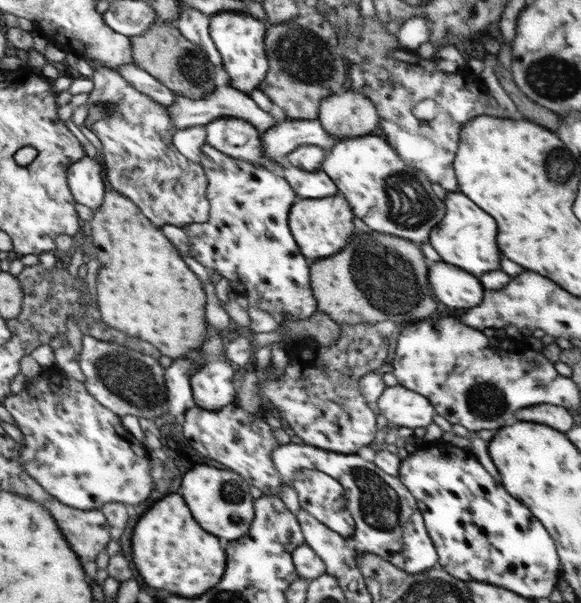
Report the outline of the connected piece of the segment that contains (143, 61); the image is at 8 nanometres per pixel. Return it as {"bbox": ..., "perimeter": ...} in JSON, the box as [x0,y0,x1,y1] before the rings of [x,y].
{"bbox":[130,20,214,100],"perimeter":[[[156,20],[142,34],[130,38],[133,63],[175,95],[198,100],[214,90],[212,64],[207,54],[184,37],[172,22]]]}

